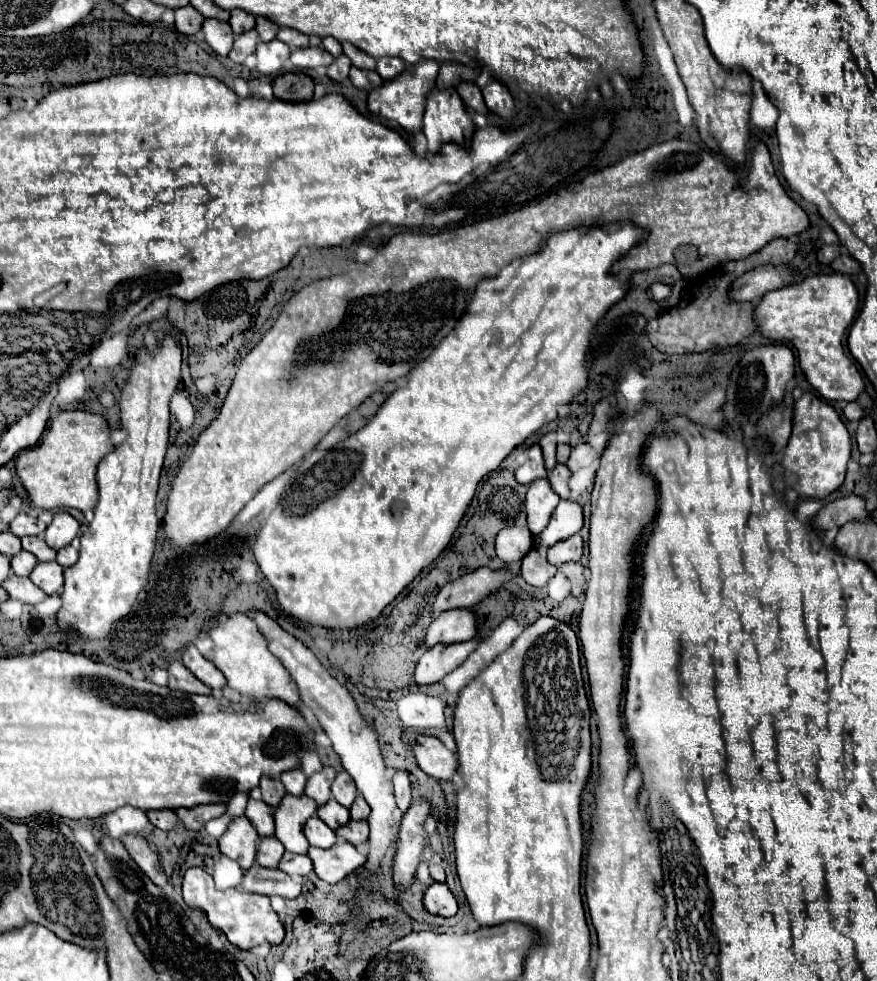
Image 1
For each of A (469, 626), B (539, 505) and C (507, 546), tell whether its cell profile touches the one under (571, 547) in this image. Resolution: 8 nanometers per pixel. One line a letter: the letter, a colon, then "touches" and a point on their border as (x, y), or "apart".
A: apart
B: apart
C: apart

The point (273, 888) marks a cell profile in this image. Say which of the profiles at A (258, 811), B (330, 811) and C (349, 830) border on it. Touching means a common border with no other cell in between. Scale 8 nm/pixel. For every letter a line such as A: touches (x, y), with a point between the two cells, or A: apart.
A: apart
B: apart
C: apart

